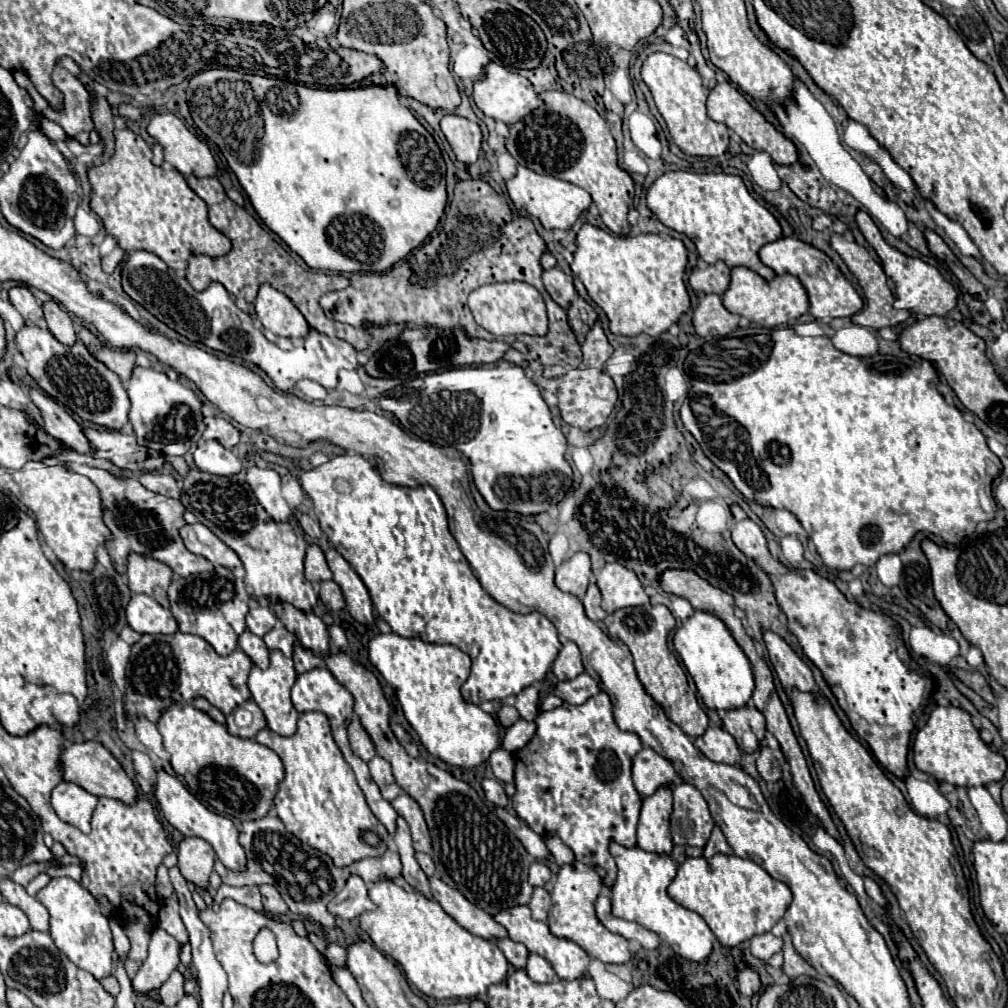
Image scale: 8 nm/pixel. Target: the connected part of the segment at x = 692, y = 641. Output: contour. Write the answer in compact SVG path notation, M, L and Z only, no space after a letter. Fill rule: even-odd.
M694 611L692 617L688 617L676 631L672 641L686 671L692 675L696 683L698 695L702 697L708 709L736 709L744 707L750 701L754 691L752 667L732 633L728 633L724 621L720 621L716 615L708 611Z

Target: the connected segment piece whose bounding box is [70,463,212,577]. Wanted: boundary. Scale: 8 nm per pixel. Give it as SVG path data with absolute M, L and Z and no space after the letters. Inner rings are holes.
M70 463L70 469L80 475L86 475L102 493L104 523L112 531L112 539L106 541L106 549L110 553L114 569L120 575L126 573L126 563L128 563L126 557L132 551L146 555L146 557L156 557L156 559L168 563L172 567L174 575L180 575L180 577L188 577L192 573L212 569L210 561L204 561L204 557L196 557L194 553L190 553L180 539L180 527L186 525L184 505L180 501L148 491L146 487L140 485L138 479L130 479L130 477L116 479L108 471L94 469L94 467L80 465L80 463ZM158 527L160 527L160 533L158 533Z

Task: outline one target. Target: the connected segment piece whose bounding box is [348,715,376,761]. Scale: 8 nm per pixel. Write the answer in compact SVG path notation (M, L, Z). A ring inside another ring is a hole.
M352 717L352 723L348 725L348 737L350 737L350 745L354 755L358 755L364 761L370 761L376 755L376 747L372 745L372 739L368 737L368 733L364 733L364 727L360 725L360 717Z

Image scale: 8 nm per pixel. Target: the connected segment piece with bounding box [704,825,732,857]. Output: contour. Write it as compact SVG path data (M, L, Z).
M718 825L712 829L712 837L704 847L704 857L712 857L716 853L726 853L726 855L732 853L732 847L728 845L728 841L726 841L726 837Z

